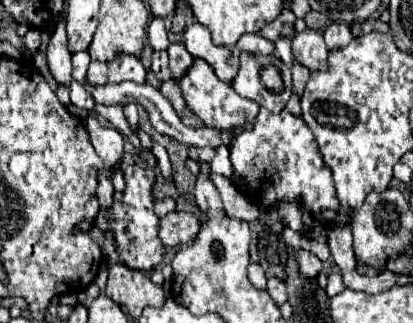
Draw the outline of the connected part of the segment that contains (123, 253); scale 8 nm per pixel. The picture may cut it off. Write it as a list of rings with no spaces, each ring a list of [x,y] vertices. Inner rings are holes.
[[[127,166],[125,172],[125,192],[115,194],[113,208],[99,212],[97,224],[101,230],[113,230],[119,246],[119,262],[133,270],[153,270],[163,260],[163,244],[157,236],[159,218],[153,214],[153,170],[143,170],[139,166]]]

